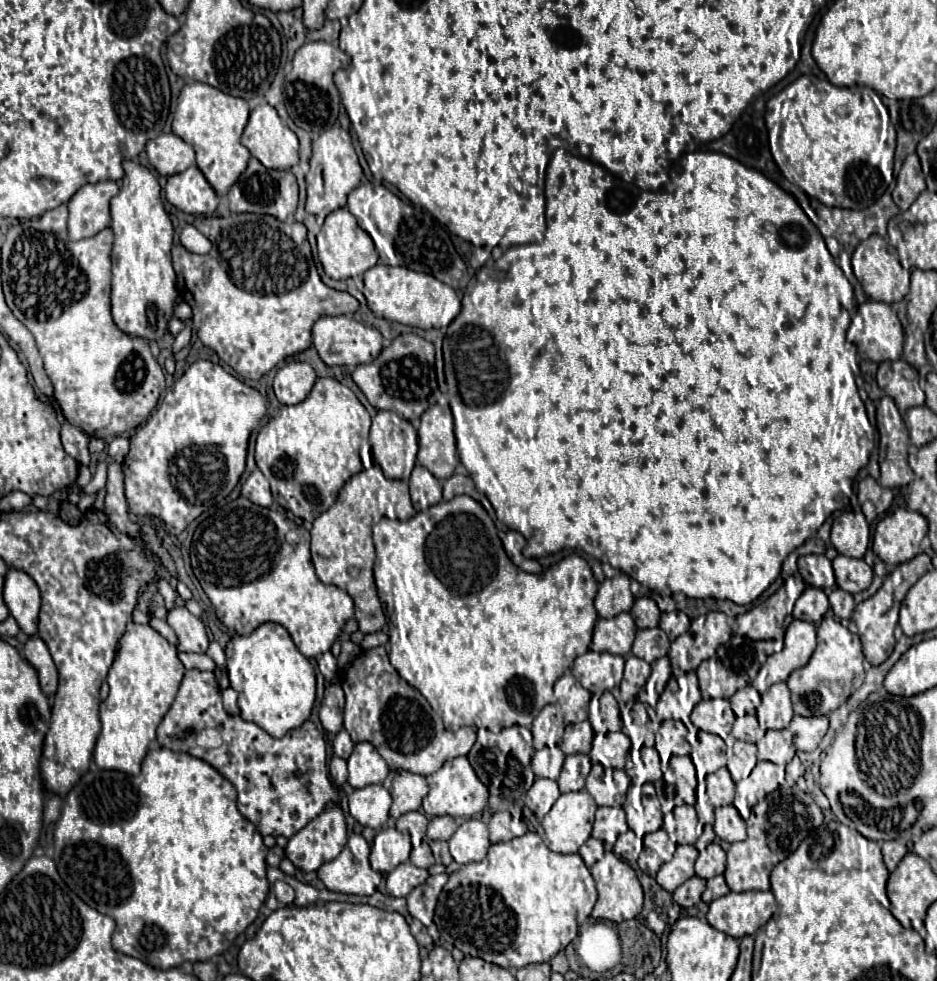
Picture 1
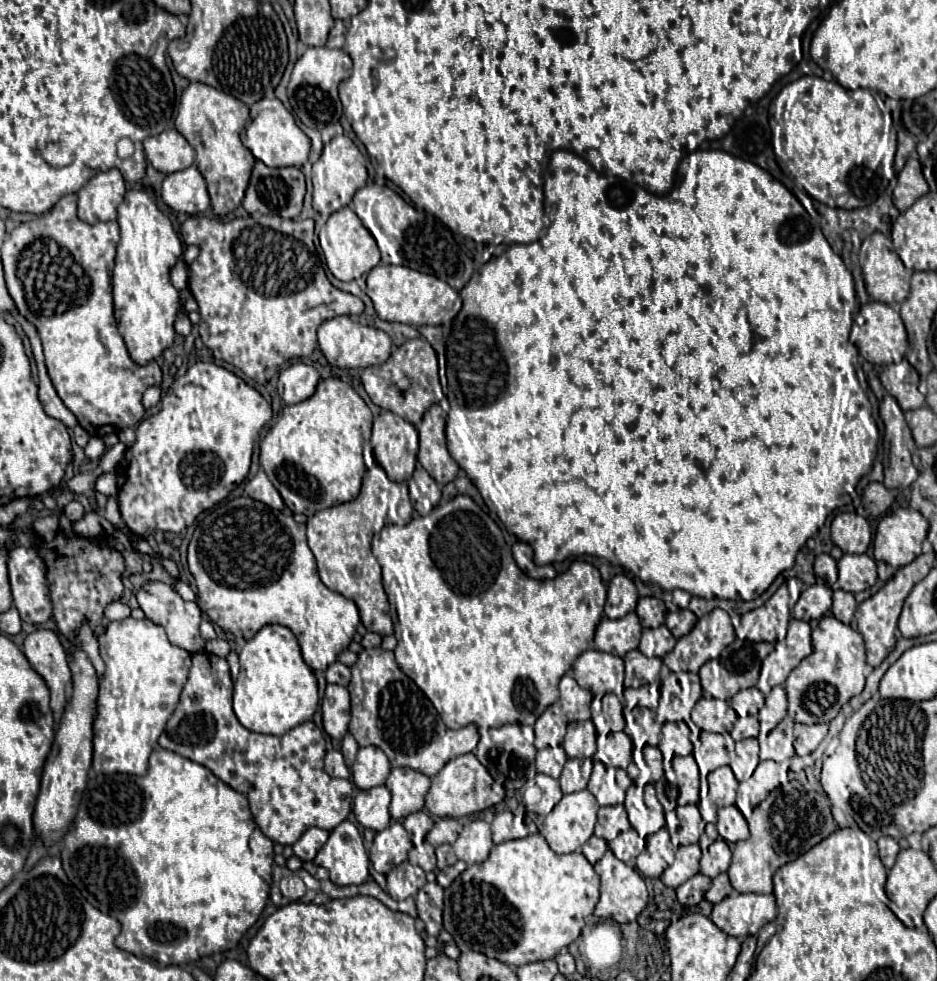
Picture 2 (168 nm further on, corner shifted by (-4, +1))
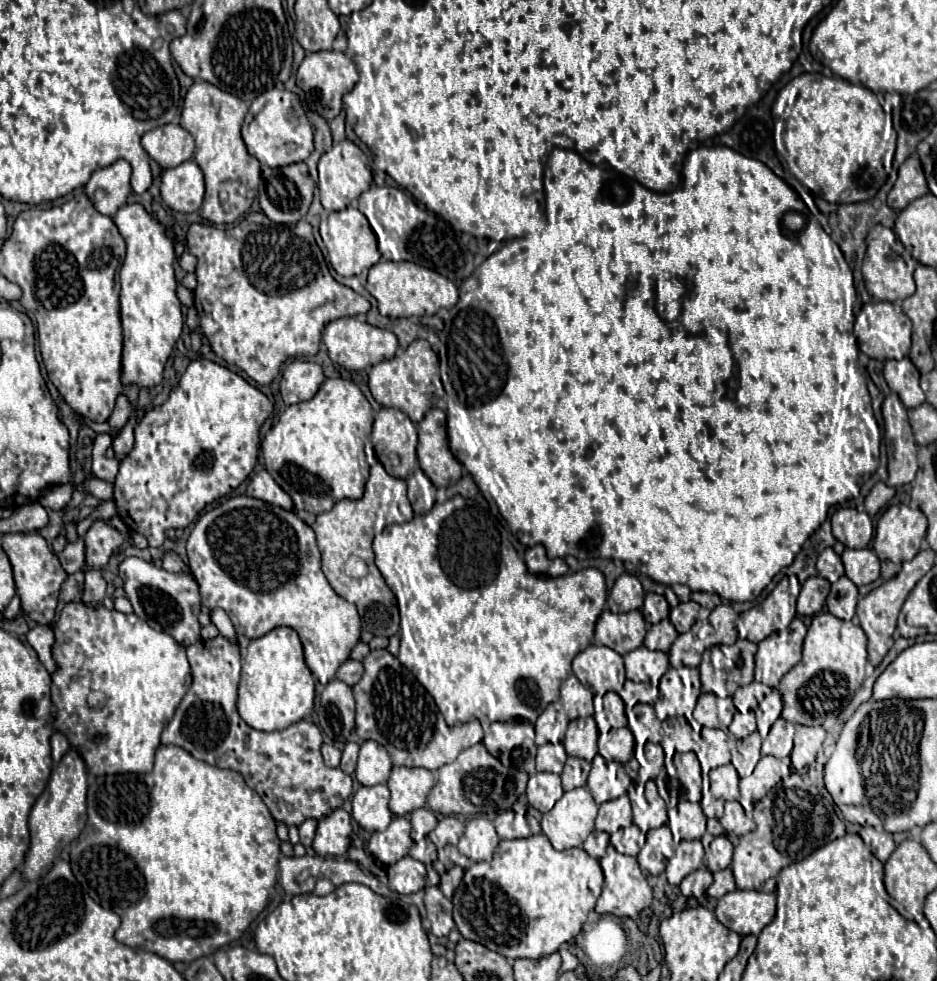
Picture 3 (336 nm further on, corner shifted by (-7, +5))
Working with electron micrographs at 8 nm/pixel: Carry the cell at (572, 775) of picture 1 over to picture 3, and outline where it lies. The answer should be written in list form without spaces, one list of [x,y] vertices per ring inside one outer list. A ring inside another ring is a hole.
[[[568,758],[566,766],[562,770],[562,788],[564,790],[574,790],[578,786],[586,786],[590,774],[590,762],[584,758]]]

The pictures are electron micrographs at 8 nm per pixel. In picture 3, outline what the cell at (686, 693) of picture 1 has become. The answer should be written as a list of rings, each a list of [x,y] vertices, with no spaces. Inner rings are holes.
[[[673,668],[664,674],[659,683],[660,699],[653,705],[660,721],[669,717],[682,716],[696,706],[701,694],[698,668]]]

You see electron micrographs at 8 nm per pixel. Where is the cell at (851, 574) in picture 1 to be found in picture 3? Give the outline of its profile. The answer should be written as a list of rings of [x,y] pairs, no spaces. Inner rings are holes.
[[[846,548],[844,554],[842,554],[842,562],[844,562],[844,568],[846,568],[846,576],[856,586],[870,584],[880,576],[878,556],[870,548],[864,548],[864,550]]]

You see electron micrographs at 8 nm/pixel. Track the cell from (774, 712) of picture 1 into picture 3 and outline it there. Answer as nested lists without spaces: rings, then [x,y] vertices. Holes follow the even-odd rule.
[[[774,688],[755,709],[757,731],[762,738],[766,738],[770,726],[780,718],[782,714],[782,694]]]

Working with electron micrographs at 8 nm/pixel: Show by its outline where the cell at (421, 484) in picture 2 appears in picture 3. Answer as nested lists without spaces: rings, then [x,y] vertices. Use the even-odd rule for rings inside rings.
[[[416,468],[406,482],[408,482],[408,498],[412,502],[414,512],[428,514],[428,510],[432,510],[436,502],[436,488],[430,482],[430,478],[420,468]]]

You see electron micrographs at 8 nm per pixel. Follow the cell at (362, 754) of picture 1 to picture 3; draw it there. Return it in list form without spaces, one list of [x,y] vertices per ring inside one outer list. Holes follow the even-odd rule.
[[[366,740],[360,746],[360,758],[356,766],[356,778],[364,786],[374,786],[374,784],[384,784],[390,776],[392,770],[392,760],[384,746],[378,742]]]

